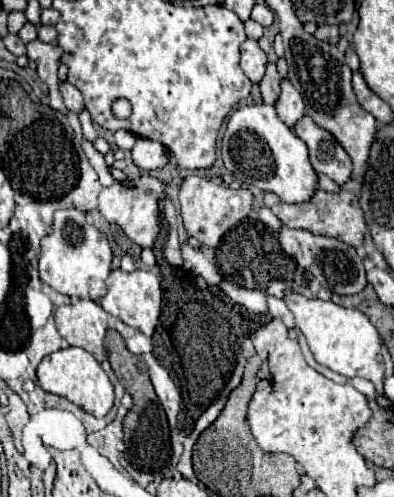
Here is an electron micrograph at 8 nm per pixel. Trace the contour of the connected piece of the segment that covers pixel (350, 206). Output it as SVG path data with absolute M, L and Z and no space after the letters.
M317 191L315 199L311 199L311 203L301 203L301 205L287 205L275 193L265 193L265 205L287 227L307 229L315 235L335 237L335 239L341 239L343 243L347 243L351 247L361 247L365 241L365 235L367 235L367 221L365 221L363 209L361 209L361 201L357 195L353 195L349 191L341 191L341 193Z

